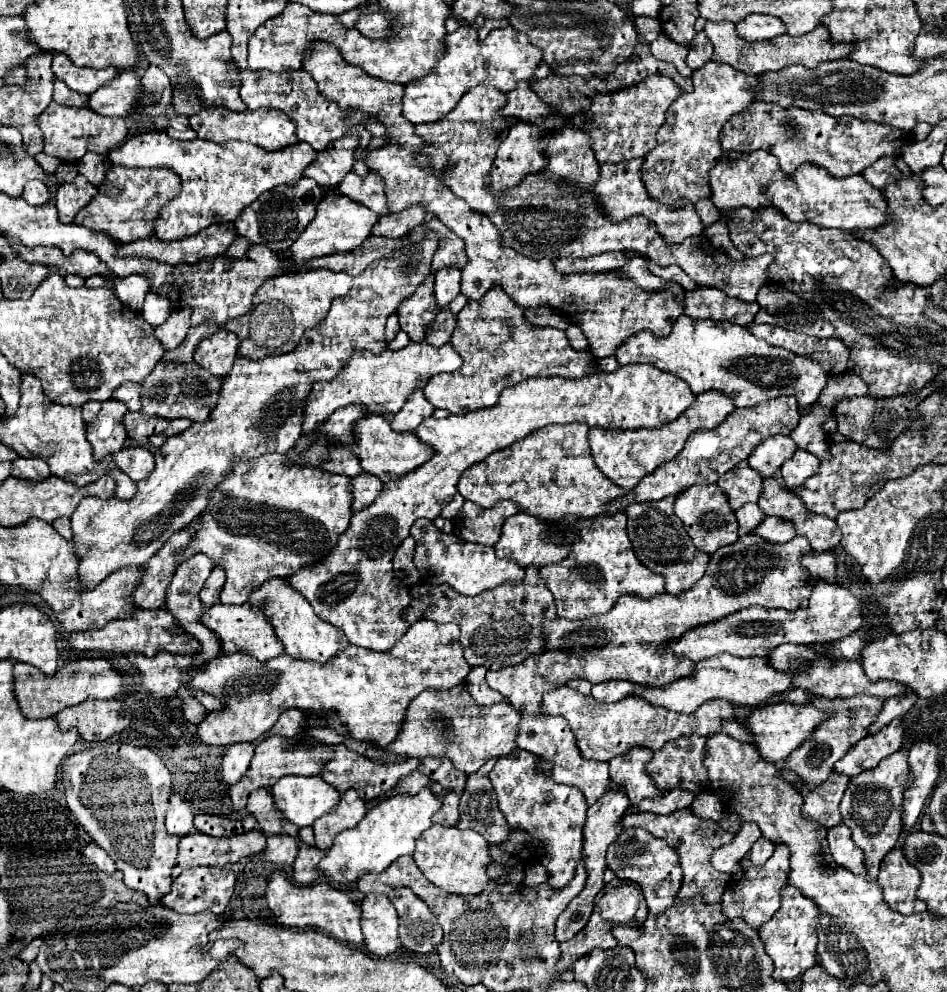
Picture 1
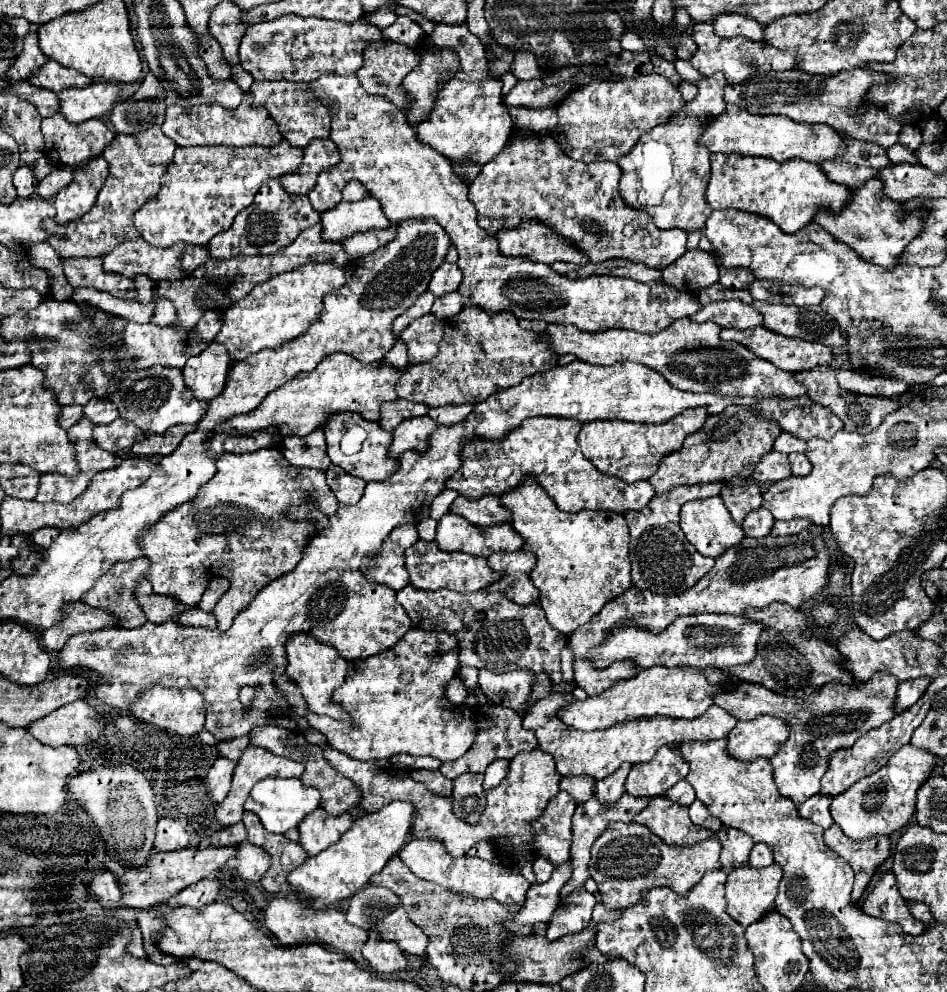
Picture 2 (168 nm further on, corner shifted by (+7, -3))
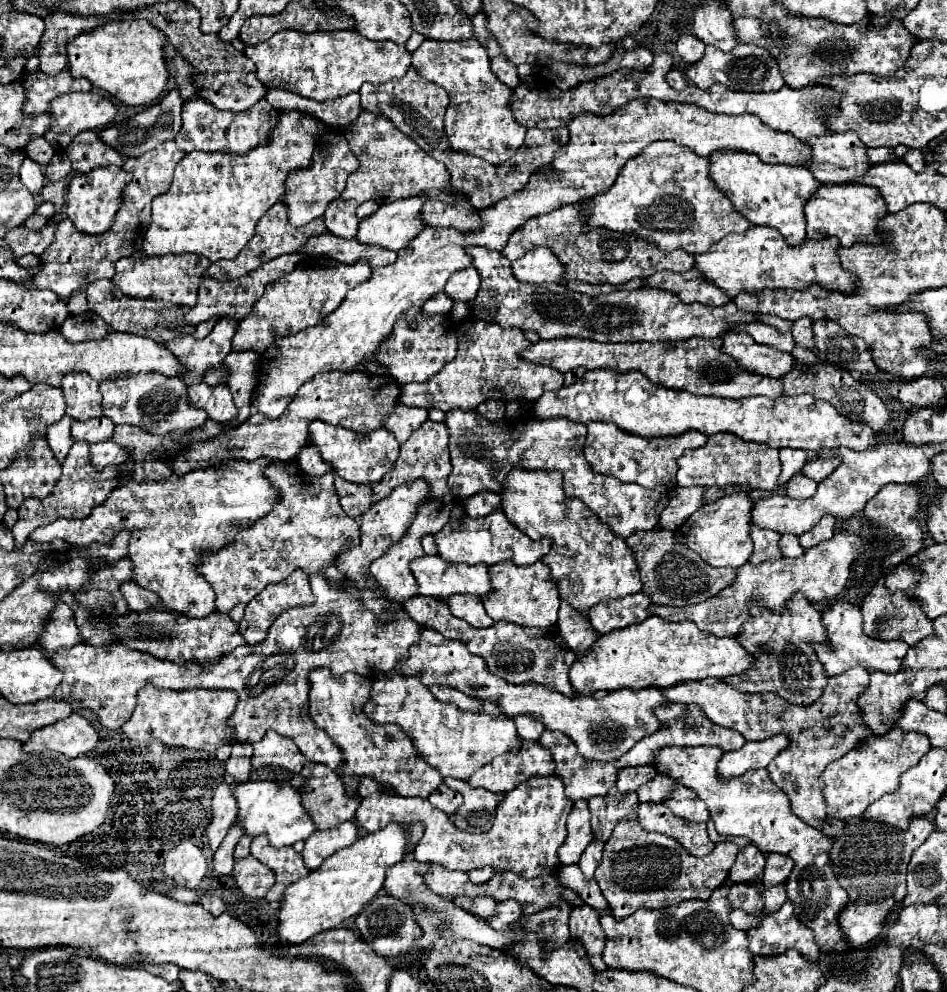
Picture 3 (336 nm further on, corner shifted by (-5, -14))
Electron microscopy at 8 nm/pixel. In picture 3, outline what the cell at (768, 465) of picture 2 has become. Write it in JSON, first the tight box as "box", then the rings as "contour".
{"box":[786,474,818,500],"contour":[[[794,474],[792,480],[788,480],[788,484],[786,484],[786,494],[796,500],[806,500],[806,498],[814,496],[816,488],[818,488],[818,482],[806,478],[804,474]]]}

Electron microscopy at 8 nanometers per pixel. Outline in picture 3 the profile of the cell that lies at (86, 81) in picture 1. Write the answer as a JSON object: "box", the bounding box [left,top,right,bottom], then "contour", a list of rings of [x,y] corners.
{"box":[16,68,92,116],"contour":[[[64,68],[56,76],[46,76],[40,70],[24,72],[16,82],[24,86],[26,100],[22,106],[24,116],[38,116],[48,108],[48,102],[68,92],[90,92],[92,84],[86,78],[72,78],[70,70]]]}

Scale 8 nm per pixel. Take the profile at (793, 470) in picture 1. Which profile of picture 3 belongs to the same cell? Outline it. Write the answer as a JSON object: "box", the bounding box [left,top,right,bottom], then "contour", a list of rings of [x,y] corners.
{"box":[802,456,840,482],"contour":[[[830,456],[830,458],[814,458],[810,462],[806,462],[806,466],[802,468],[802,474],[806,474],[808,478],[822,482],[824,478],[828,478],[836,468],[840,466],[840,456]]]}

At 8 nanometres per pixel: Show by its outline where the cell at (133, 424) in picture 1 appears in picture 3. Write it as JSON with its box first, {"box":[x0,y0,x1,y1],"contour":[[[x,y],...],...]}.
{"box":[90,440,130,470],"contour":[[[112,440],[98,442],[98,444],[90,446],[90,464],[94,466],[94,470],[104,470],[106,466],[122,464],[128,458],[130,458],[130,454]]]}

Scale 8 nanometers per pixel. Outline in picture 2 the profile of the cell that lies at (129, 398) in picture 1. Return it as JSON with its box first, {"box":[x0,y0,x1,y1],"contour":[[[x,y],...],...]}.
{"box":[84,397,120,425],"contour":[[[96,397],[96,399],[90,399],[88,405],[84,405],[84,415],[92,423],[100,425],[100,423],[116,421],[120,417],[120,411],[108,397]]]}

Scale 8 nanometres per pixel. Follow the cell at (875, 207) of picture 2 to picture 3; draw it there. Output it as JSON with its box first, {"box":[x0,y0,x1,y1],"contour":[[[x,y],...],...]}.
{"box":[804,184,886,246],"contour":[[[822,184],[804,204],[804,216],[808,222],[806,238],[822,240],[836,236],[840,246],[852,246],[854,242],[878,242],[876,226],[878,218],[886,214],[886,204],[880,192],[862,184]]]}

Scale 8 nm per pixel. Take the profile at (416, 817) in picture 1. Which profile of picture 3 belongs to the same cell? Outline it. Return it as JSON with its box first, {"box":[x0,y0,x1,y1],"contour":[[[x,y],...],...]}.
{"box":[278,824,406,944],"contour":[[[388,824],[384,830],[368,834],[356,840],[352,846],[332,854],[326,862],[296,880],[284,890],[282,906],[278,910],[278,936],[284,944],[302,944],[310,936],[338,928],[344,920],[360,914],[360,910],[380,892],[384,886],[384,874],[390,866],[400,862],[406,854],[406,828],[400,824]]]}

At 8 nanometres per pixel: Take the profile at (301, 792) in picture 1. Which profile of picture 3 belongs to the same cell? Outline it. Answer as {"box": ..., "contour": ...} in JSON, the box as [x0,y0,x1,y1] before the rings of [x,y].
{"box":[232,780,316,848],"contour":[[[248,780],[236,784],[232,788],[232,794],[238,802],[238,822],[242,824],[242,830],[252,838],[266,834],[272,846],[282,848],[292,846],[298,840],[306,840],[316,830],[310,814],[300,802],[300,794],[292,786],[280,788],[272,780]]]}

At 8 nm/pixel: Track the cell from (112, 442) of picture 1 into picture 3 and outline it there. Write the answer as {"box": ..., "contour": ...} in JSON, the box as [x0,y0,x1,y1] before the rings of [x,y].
{"box":[12,442,122,548],"contour":[[[74,442],[74,446],[70,448],[64,464],[62,464],[62,474],[60,474],[60,480],[56,482],[56,486],[52,488],[52,492],[44,498],[44,500],[28,500],[20,506],[18,510],[18,522],[16,526],[12,528],[12,534],[14,534],[14,540],[16,540],[16,548],[22,548],[26,544],[26,540],[30,538],[32,530],[36,530],[38,526],[46,526],[58,518],[86,518],[92,508],[100,506],[108,494],[118,488],[118,484],[122,482],[118,478],[118,468],[116,466],[110,466],[102,472],[96,472],[92,470],[92,466],[88,466],[88,442]]]}

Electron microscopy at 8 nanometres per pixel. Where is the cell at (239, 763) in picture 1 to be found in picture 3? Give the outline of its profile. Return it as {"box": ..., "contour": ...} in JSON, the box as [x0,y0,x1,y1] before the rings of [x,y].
{"box":[206,782,236,852],"contour":[[[222,782],[214,790],[212,798],[212,822],[206,830],[208,846],[212,852],[218,850],[224,836],[228,834],[230,826],[236,820],[236,798],[232,798],[232,790],[228,790],[228,782]]]}

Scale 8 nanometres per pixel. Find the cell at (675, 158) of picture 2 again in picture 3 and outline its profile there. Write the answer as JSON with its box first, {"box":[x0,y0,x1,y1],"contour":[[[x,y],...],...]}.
{"box":[582,142,752,254],"contour":[[[652,142],[640,156],[628,160],[614,186],[584,206],[582,218],[588,228],[636,234],[654,242],[664,254],[678,248],[690,254],[708,250],[726,234],[746,232],[752,226],[708,178],[708,158],[698,158],[674,142]]]}

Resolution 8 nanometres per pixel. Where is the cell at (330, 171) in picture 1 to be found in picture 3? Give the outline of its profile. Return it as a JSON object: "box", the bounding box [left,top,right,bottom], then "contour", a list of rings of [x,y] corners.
{"box":[282,131,358,228],"contour":[[[336,131],[327,132],[316,144],[312,166],[304,170],[292,170],[284,182],[286,192],[282,196],[282,202],[288,206],[288,222],[300,228],[316,218],[322,218],[326,206],[342,194],[346,186],[346,178],[356,168],[358,168],[358,158],[352,154],[344,134]]]}

